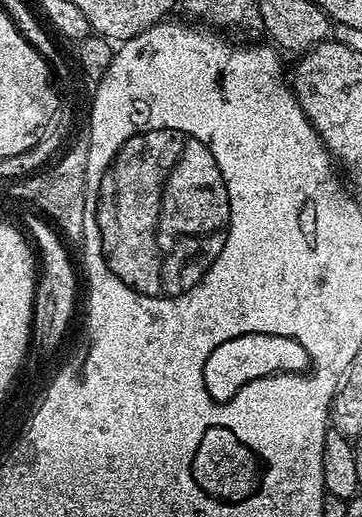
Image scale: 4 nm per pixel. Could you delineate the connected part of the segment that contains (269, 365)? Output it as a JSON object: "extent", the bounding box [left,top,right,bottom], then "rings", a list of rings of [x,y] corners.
{"extent":[203,334,312,402],"rings":[[[242,334],[233,336],[213,352],[209,352],[209,360],[205,360],[203,379],[209,396],[218,402],[228,402],[245,384],[253,380],[270,378],[273,374],[302,374],[312,365],[307,350],[296,338],[277,336],[276,334]]]}

